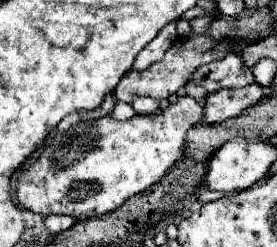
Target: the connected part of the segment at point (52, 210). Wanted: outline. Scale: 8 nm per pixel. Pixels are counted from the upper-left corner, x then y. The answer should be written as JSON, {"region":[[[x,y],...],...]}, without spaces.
{"region":[[[181,96],[175,104],[159,114],[135,116],[127,122],[117,122],[111,116],[103,116],[93,122],[81,122],[75,130],[57,134],[53,142],[41,152],[39,160],[31,168],[21,172],[17,184],[17,200],[23,208],[41,214],[43,218],[51,214],[67,214],[75,220],[87,220],[105,212],[113,212],[125,200],[139,192],[145,192],[149,186],[161,180],[161,176],[181,158],[185,134],[201,120],[201,116],[203,106],[191,96]]]}

